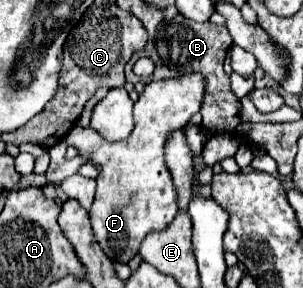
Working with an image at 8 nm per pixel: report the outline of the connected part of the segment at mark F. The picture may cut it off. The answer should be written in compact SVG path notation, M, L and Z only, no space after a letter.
M184 73L180 77L150 81L134 103L136 127L128 139L108 143L98 133L92 133L92 129L78 125L64 137L68 145L74 145L80 153L90 157L90 163L102 165L102 173L96 179L96 199L88 215L98 245L112 261L128 263L150 231L166 229L176 217L176 189L164 161L164 141L170 131L182 129L190 117L200 111L204 89L206 83L202 73Z

